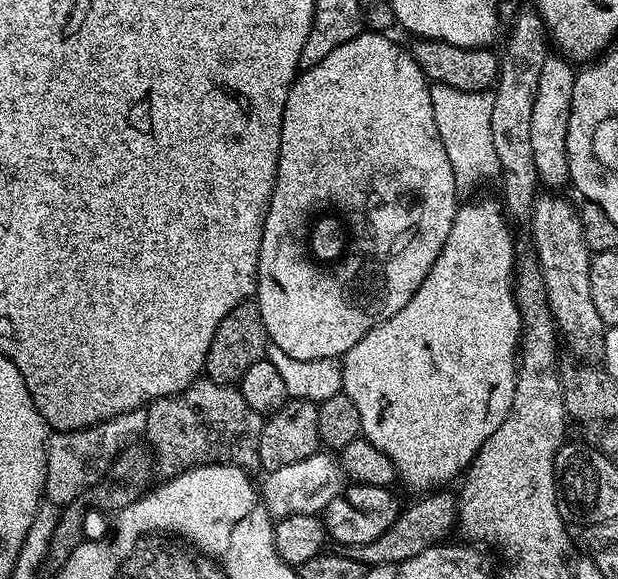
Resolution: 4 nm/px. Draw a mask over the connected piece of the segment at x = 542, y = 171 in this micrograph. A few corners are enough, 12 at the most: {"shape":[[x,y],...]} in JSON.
{"shape":[[546,56],[531,110],[538,179],[569,177],[566,140],[576,71]]}

